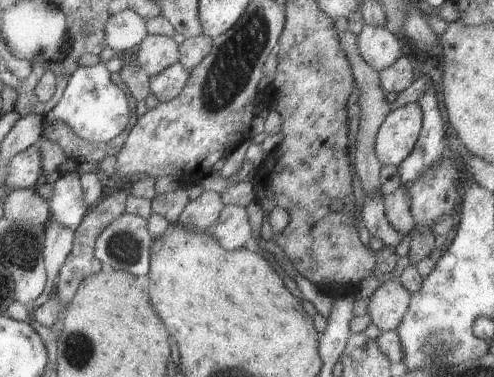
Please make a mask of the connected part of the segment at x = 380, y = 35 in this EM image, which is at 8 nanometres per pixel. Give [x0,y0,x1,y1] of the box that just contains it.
[357,25,403,72]

